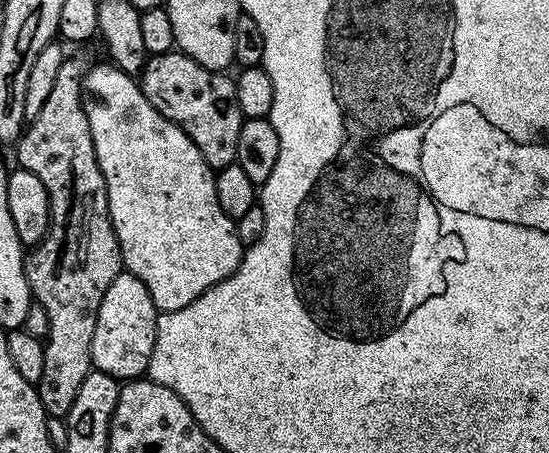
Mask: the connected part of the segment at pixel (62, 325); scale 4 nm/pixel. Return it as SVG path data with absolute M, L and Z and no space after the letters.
M64 59L60 71L57 72L56 83L49 92L49 100L45 100L41 112L37 112L37 116L26 123L17 143L18 165L33 172L33 176L37 176L41 184L45 184L45 192L49 192L49 232L43 237L43 241L24 257L23 271L31 289L32 299L39 302L45 312L49 312L49 332L45 339L45 376L41 376L37 383L39 399L49 416L61 419L66 419L69 408L73 408L73 400L77 400L81 380L85 380L85 376L93 369L93 328L97 328L97 312L101 308L101 300L105 300L105 288L109 288L109 284L113 284L113 280L117 280L117 276L125 270L123 254L119 250L119 241L109 216L107 185L97 164L88 116L83 110L82 80L86 71L87 64L81 59Z

